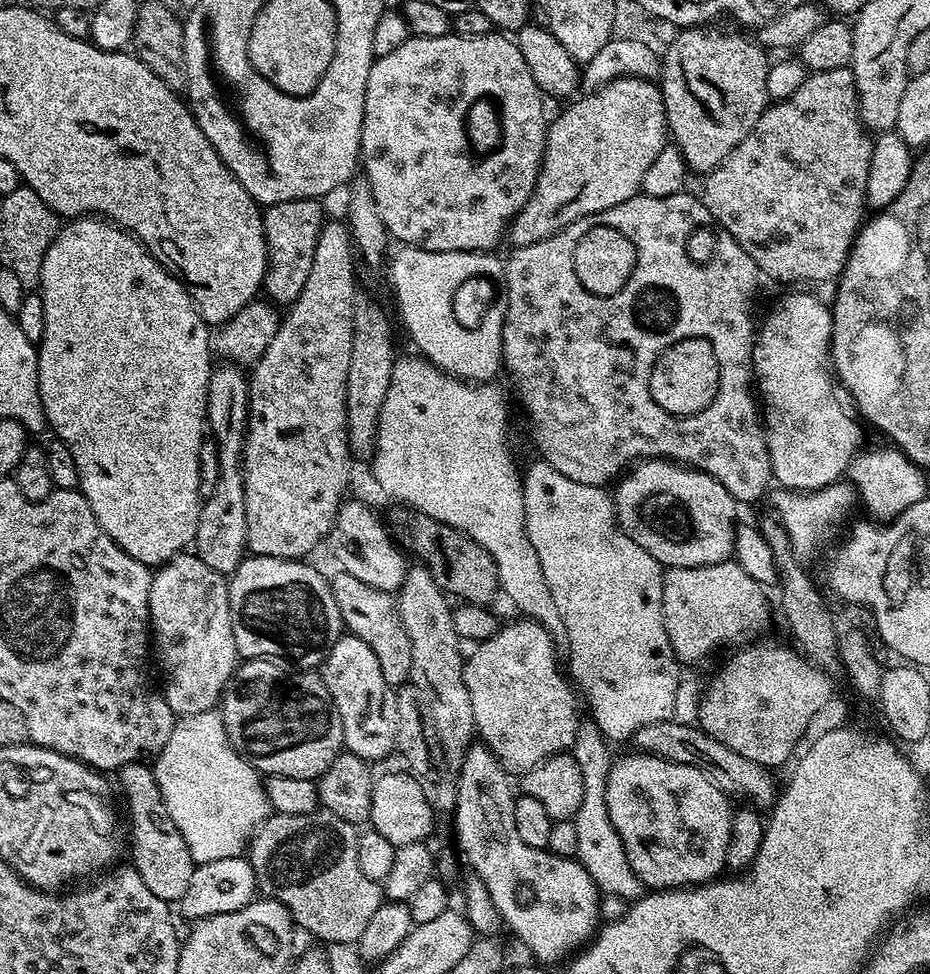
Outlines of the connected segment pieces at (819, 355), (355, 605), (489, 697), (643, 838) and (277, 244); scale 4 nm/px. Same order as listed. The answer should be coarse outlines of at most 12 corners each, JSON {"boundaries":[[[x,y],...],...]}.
{"boundaries":[[[829,305],[773,306],[752,371],[775,483],[847,473],[864,432],[832,393]],[[337,571],[343,627],[374,650],[382,678],[412,674],[393,593]],[[537,620],[465,659],[476,736],[509,774],[568,752],[582,717]],[[617,755],[606,810],[648,890],[726,868],[733,805],[702,770]],[[319,199],[263,209],[276,306],[302,294],[326,223]]]}

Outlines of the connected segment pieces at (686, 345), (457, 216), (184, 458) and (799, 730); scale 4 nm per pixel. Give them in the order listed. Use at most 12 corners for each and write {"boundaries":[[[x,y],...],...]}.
{"boundaries":[[[682,339],[651,370],[650,392],[676,416],[701,412],[720,367],[708,339]],[[409,35],[366,78],[389,237],[487,252],[544,161],[515,39]],[[95,215],[42,262],[36,386],[130,558],[198,530],[210,325]],[[795,647],[736,652],[698,727],[777,770],[832,700]]]}

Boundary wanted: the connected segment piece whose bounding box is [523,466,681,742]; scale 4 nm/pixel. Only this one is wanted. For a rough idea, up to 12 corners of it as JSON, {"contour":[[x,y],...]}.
{"contour":[[539,467],[524,525],[591,723],[673,719],[666,569]]}

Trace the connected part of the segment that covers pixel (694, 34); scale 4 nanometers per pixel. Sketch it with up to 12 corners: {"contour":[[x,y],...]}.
{"contour":[[693,26],[663,49],[670,140],[707,174],[769,107],[769,53]]}

